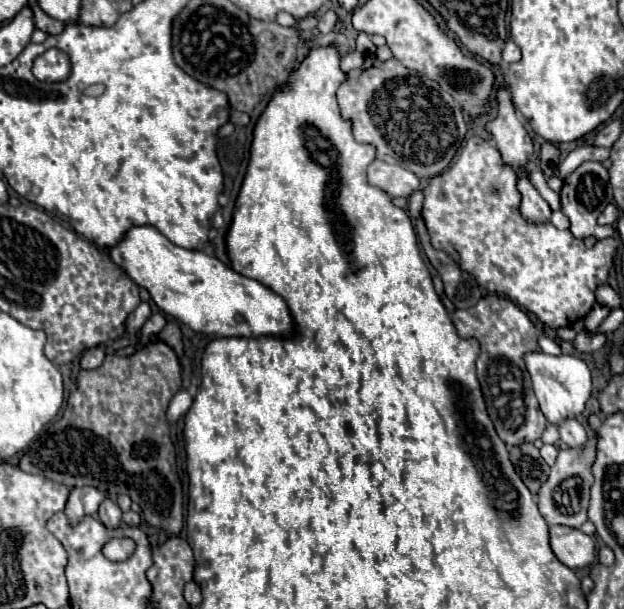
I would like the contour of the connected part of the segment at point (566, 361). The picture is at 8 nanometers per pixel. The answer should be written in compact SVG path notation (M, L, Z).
M537 350L537 352L525 354L525 366L529 370L533 390L539 400L539 408L551 424L557 424L559 420L565 420L571 416L579 416L585 410L585 402L591 396L591 372L581 358L569 356L569 354L551 356Z

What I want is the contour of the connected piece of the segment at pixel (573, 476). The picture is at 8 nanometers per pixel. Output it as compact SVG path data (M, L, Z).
M591 434L589 440L585 442L585 448L581 448L581 452L573 452L573 448L561 448L555 466L551 468L549 480L541 486L541 492L537 496L539 512L547 524L563 524L579 528L587 520L589 490L593 484L591 466L595 460L595 446L597 446L597 436Z

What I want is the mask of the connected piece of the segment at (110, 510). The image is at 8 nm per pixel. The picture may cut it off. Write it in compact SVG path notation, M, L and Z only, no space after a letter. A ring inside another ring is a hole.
M109 498L103 500L103 504L99 506L99 518L101 518L101 522L103 522L107 528L111 528L111 530L115 530L115 528L121 526L121 510L119 510L119 506L117 506L115 502L111 502Z

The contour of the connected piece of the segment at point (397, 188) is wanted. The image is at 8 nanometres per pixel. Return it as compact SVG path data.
M373 160L367 170L367 178L371 186L381 188L389 196L411 196L415 190L419 190L419 178L397 166L397 164L387 164L383 160Z

